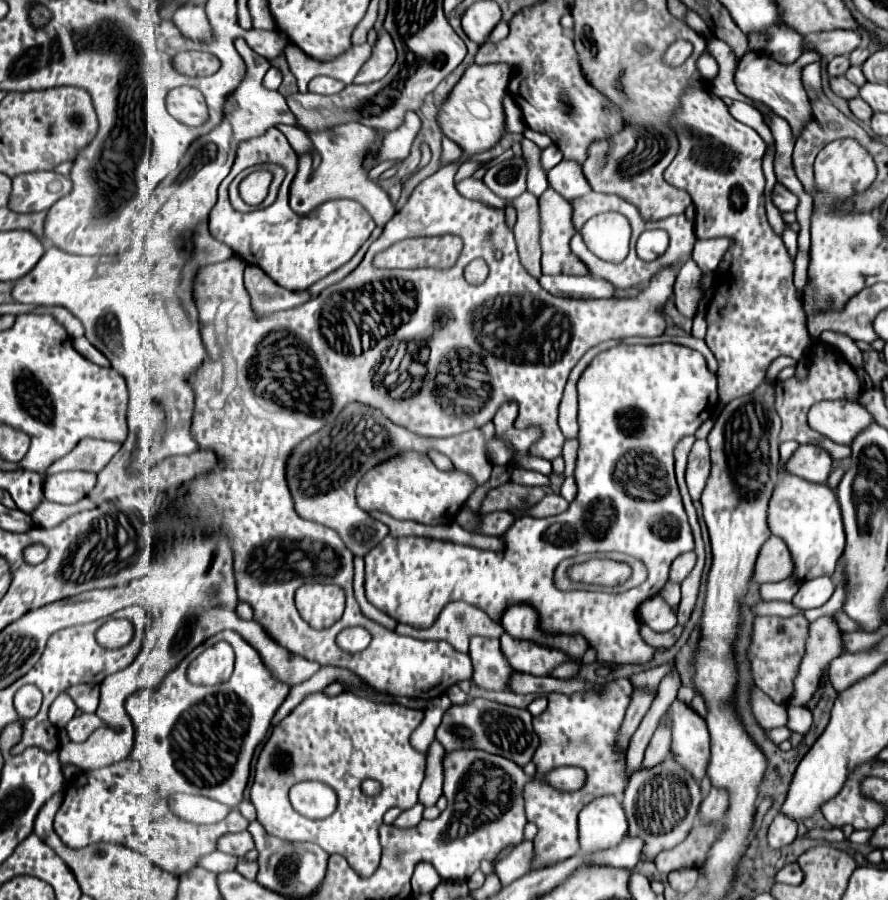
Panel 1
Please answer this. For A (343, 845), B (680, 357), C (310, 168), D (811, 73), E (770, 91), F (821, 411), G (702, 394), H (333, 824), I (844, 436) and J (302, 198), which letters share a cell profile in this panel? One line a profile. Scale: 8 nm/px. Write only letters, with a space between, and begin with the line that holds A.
A H
B G
C J
D
E
F I

